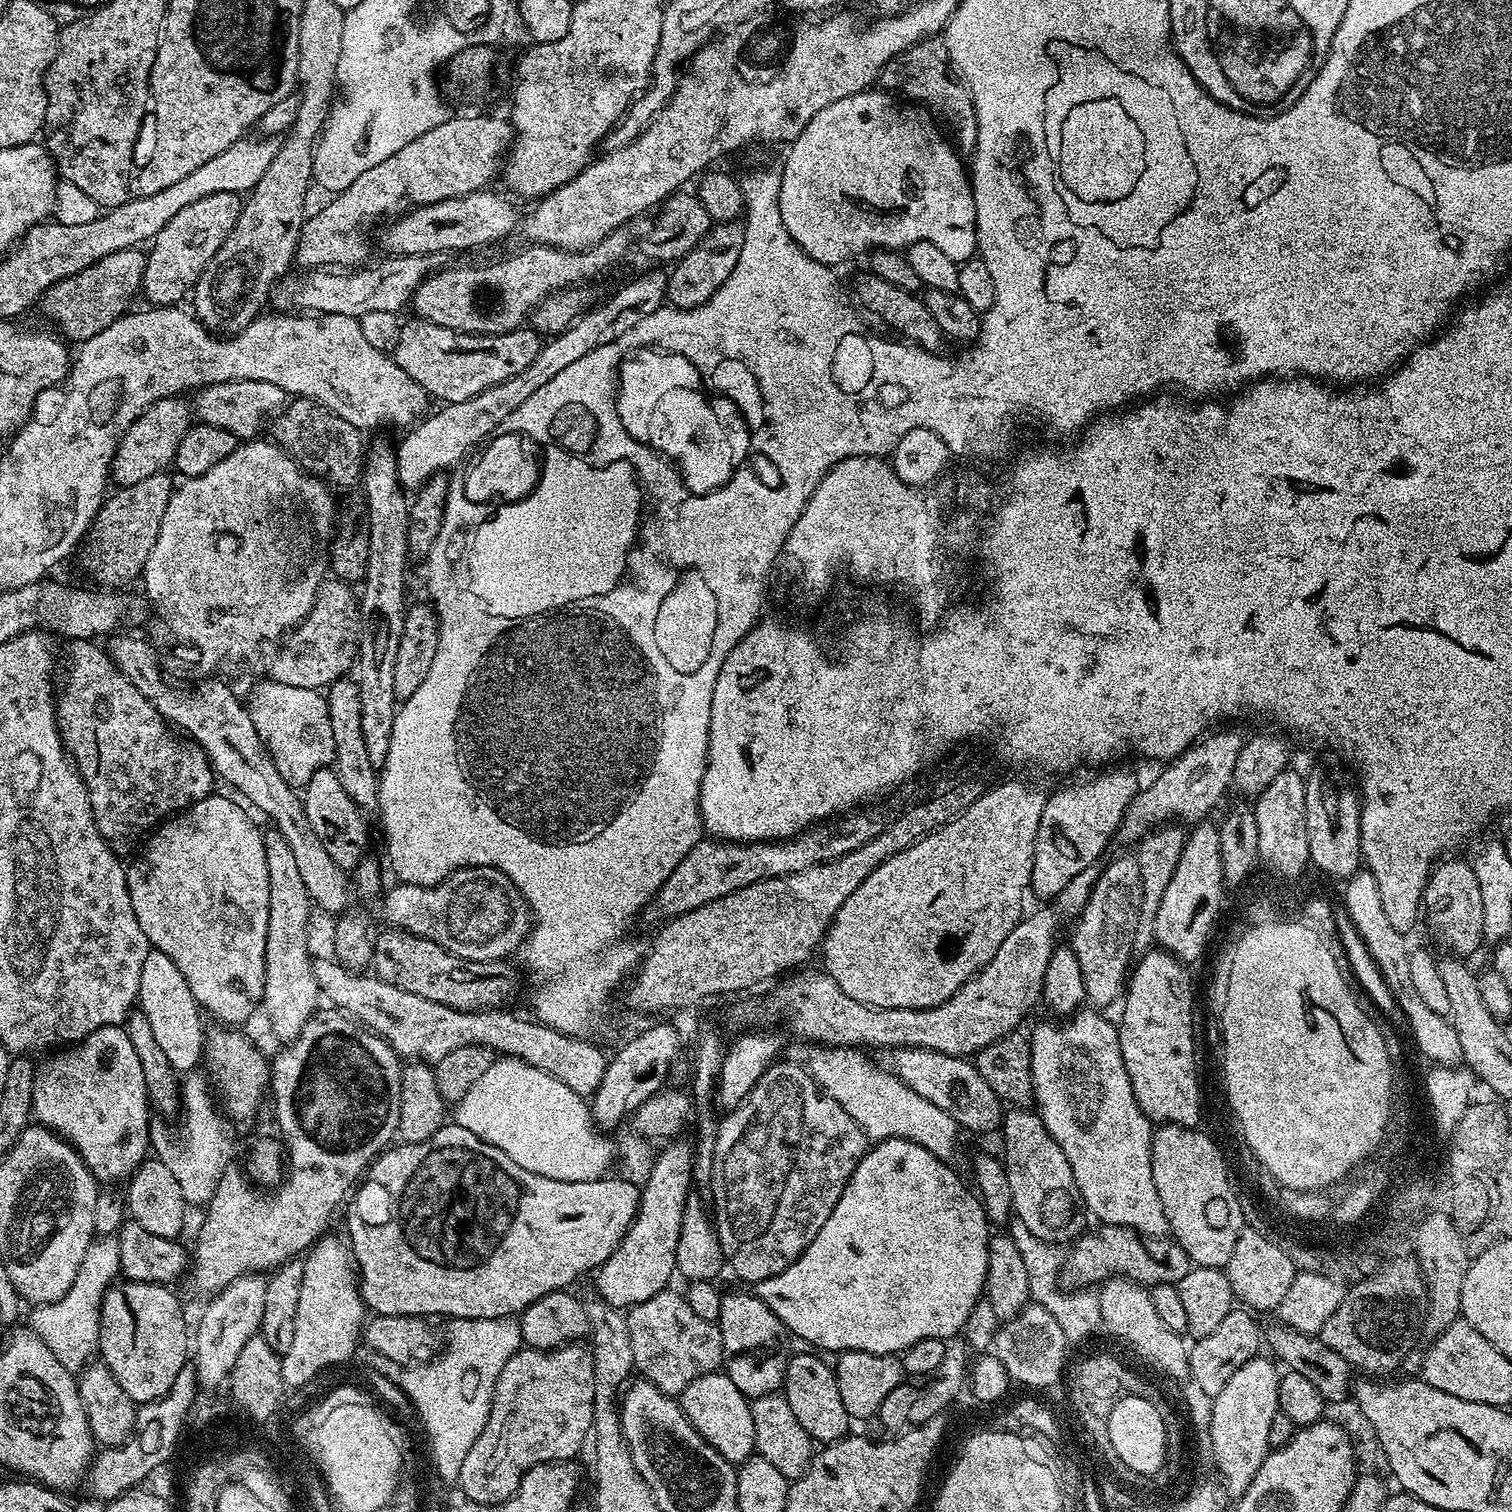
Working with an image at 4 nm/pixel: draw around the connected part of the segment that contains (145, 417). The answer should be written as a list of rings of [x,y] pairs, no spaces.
[[[167,396],[164,400],[156,400],[143,412],[124,432],[116,453],[112,455],[110,476],[121,488],[134,486],[134,482],[142,482],[142,478],[150,478],[150,474],[165,471],[175,461],[178,442],[194,423],[194,412],[184,398]]]

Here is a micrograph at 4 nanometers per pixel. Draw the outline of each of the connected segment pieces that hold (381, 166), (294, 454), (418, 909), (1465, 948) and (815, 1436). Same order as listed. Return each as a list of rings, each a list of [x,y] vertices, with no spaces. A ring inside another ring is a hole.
[[[449,115],[442,126],[434,126],[434,130],[426,130],[422,138],[414,138],[414,142],[406,142],[398,154],[390,154],[386,162],[378,162],[378,166],[370,166],[363,174],[358,174],[346,190],[335,193],[325,208],[309,215],[300,231],[300,245],[296,248],[295,263],[305,264],[308,270],[320,270],[325,266],[360,266],[369,259],[368,240],[363,236],[364,223],[380,216],[383,212],[403,214],[409,208],[421,208],[434,202],[442,202],[446,198],[468,196],[489,187],[492,179],[497,179],[502,168],[502,161],[507,157],[514,139],[514,129],[507,119],[500,116],[456,116]]]
[[[296,398],[276,413],[270,424],[271,428],[271,439],[311,476],[318,477],[336,490],[352,488],[355,484],[357,487],[361,483],[366,440],[360,437],[363,436],[361,429],[350,426],[346,418],[338,418],[338,414],[312,400]]]
[[[459,868],[457,872],[451,872],[442,882],[431,884],[429,888],[403,882],[395,886],[397,888],[389,887],[382,896],[384,920],[388,923],[385,925],[413,932],[415,936],[430,938],[430,942],[438,942],[438,946],[442,946],[450,954],[469,962],[485,964],[491,960],[504,960],[511,952],[519,953],[534,927],[532,909],[529,908],[526,898],[518,890],[518,886],[514,886],[514,882],[497,868]]]
[[[1444,858],[1433,867],[1424,888],[1423,899],[1432,904],[1448,904],[1436,916],[1436,932],[1449,944],[1451,951],[1461,958],[1468,958],[1485,943],[1482,926],[1481,887],[1473,865],[1468,860]]]
[[[804,1350],[789,1355],[788,1365],[784,1371],[782,1395],[786,1402],[790,1402],[790,1410],[798,1418],[802,1430],[811,1436],[813,1441],[821,1445],[830,1444],[833,1440],[840,1440],[849,1435],[850,1417],[846,1414],[846,1406],[842,1406],[842,1394],[838,1394],[838,1382],[833,1365],[823,1360],[823,1355],[812,1350]],[[821,1356],[821,1357],[820,1357]]]

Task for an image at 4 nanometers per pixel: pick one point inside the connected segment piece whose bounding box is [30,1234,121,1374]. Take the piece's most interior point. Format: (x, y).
(70, 1327)

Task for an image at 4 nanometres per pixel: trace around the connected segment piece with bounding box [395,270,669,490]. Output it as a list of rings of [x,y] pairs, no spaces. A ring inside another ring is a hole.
[[[648,272],[629,284],[624,284],[617,290],[616,296],[609,298],[605,304],[600,304],[596,309],[585,311],[566,331],[553,335],[552,340],[541,347],[540,353],[522,370],[522,374],[514,374],[514,378],[506,378],[498,386],[490,386],[490,390],[482,390],[474,398],[466,402],[454,402],[444,404],[436,413],[425,415],[411,430],[403,433],[404,441],[395,445],[396,465],[398,466],[398,478],[400,483],[408,490],[419,490],[431,476],[441,475],[444,468],[452,468],[476,443],[487,441],[488,437],[496,431],[499,424],[534,390],[546,386],[550,378],[570,366],[570,362],[578,362],[590,350],[598,346],[612,344],[615,339],[645,312],[656,312],[665,303],[668,295],[668,272]]]

